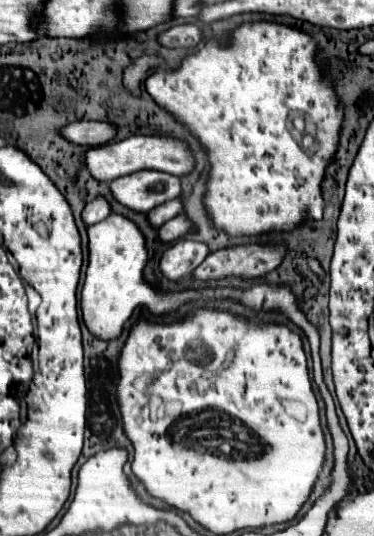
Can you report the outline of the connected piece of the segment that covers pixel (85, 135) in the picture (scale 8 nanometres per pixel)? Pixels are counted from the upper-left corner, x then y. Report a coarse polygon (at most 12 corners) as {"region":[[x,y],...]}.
{"region":[[73,122],[65,138],[83,146],[111,142],[113,122]]}

